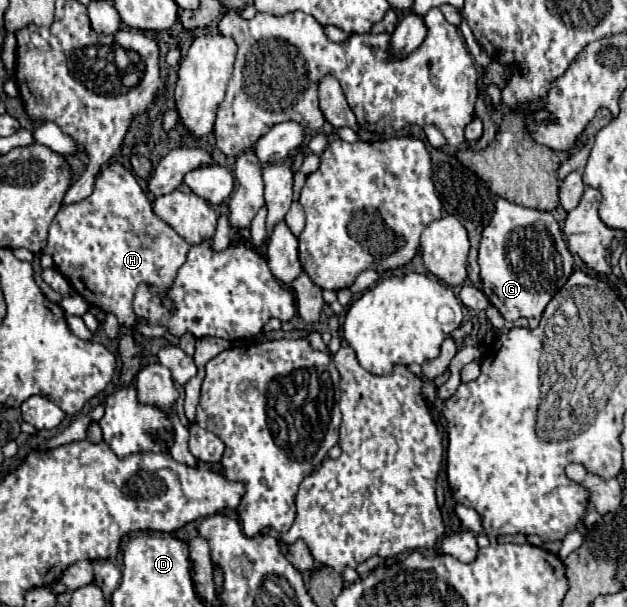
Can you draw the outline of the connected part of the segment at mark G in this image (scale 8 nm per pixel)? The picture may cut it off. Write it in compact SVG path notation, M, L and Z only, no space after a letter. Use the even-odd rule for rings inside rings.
M497 198L493 218L481 234L479 266L483 294L505 320L513 322L521 316L541 318L549 300L563 288L567 276L571 276L575 258L569 252L561 226L553 214Z

